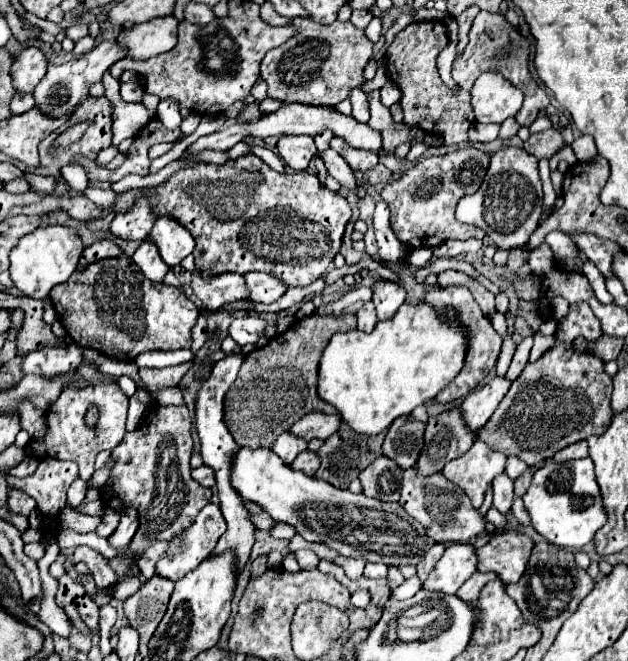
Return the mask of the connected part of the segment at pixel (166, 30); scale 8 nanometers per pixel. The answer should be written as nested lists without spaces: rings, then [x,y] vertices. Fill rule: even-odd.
[[[161,16],[121,30],[117,36],[117,44],[125,48],[127,58],[149,60],[175,48],[177,26],[179,22],[175,16]]]

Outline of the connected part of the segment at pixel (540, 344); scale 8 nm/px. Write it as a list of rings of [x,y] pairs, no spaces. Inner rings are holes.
[[[535,334],[535,342],[533,342],[533,348],[531,348],[531,356],[529,356],[529,362],[535,362],[539,360],[549,348],[553,348],[557,342],[557,336],[543,336],[543,334]]]

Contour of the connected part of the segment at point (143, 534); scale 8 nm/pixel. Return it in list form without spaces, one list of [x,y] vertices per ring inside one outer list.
[[[153,406],[145,422],[141,422],[133,432],[127,432],[123,440],[111,450],[111,454],[115,456],[115,464],[113,464],[109,480],[101,488],[101,500],[117,512],[125,508],[137,510],[139,530],[135,532],[129,544],[129,550],[133,554],[147,550],[155,540],[171,540],[175,534],[185,530],[185,526],[193,524],[193,518],[211,500],[211,488],[197,484],[191,476],[191,466],[189,466],[191,450],[193,450],[191,414],[187,406]]]

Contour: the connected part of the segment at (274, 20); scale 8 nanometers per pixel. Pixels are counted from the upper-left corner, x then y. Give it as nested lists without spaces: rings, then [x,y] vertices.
[[[265,2],[265,22],[267,22],[269,26],[287,26],[291,20],[285,18],[285,16],[279,16],[279,14],[273,10],[271,2]]]

